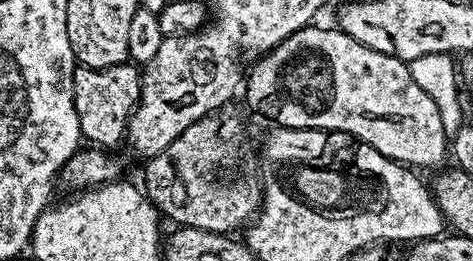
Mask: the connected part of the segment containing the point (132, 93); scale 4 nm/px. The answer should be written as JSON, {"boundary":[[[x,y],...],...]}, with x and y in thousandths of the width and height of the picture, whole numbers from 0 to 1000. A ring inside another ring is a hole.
{"boundary":[[[277,238],[252,241],[224,264],[163,253],[156,280],[156,418],[165,433],[169,513],[188,552],[211,571],[239,571],[260,552],[271,494],[271,452],[296,391],[294,253]]]}

